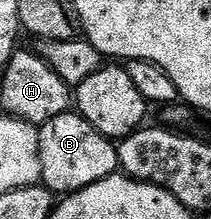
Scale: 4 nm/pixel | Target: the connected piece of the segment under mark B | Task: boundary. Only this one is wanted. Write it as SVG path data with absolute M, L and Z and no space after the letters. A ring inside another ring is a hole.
M75 111L64 112L58 118L39 125L40 179L43 187L53 194L71 194L108 176L117 175L120 163L117 145L98 134Z

